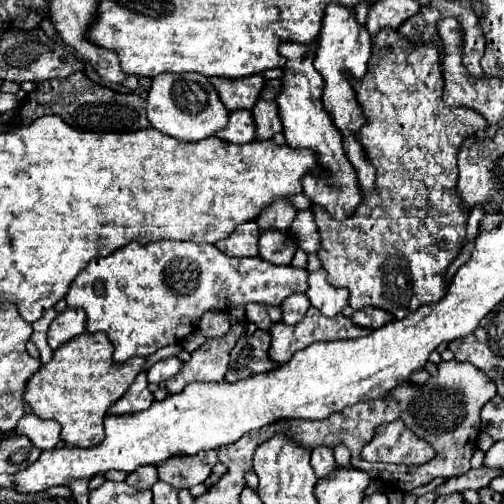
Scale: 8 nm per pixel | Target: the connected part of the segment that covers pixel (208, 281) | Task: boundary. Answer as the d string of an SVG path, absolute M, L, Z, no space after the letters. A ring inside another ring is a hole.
M167 240L141 246L139 242L131 242L107 258L91 260L87 268L79 272L79 276L73 280L65 300L69 300L71 308L85 310L89 332L101 332L101 330L107 332L111 344L115 346L113 360L125 362L133 356L149 356L167 344L183 342L187 334L197 330L201 316L209 310L229 312L231 308L247 306L251 302L279 306L287 296L307 290L307 276L309 272L305 268L295 268L291 264L275 266L259 256L231 258L211 244Z

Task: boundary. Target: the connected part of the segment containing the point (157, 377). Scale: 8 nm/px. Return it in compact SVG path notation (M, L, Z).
M167 358L167 360L161 360L157 364L153 364L147 372L147 380L149 382L155 382L155 384L161 384L173 376L179 374L183 362L179 358Z

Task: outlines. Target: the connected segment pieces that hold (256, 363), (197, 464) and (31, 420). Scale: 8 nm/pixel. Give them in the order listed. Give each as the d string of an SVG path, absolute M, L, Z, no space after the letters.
M257 330L251 336L243 336L231 350L231 362L225 380L239 382L249 376L273 370L275 364L267 356L269 346L271 346L271 336L267 330Z
M207 450L189 458L167 460L157 468L159 468L161 480L181 490L181 488L191 488L199 482L205 482L215 464L217 464L217 450Z
M29 414L19 420L17 434L27 436L39 450L53 450L61 440L61 424L55 420L43 420L35 414Z

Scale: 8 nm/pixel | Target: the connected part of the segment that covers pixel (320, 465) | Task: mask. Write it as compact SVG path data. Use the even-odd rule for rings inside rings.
M315 448L311 452L311 466L317 478L329 478L337 470L337 462L333 458L333 450L329 448Z

